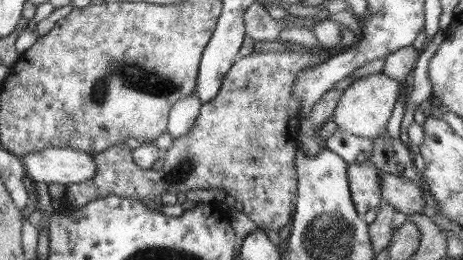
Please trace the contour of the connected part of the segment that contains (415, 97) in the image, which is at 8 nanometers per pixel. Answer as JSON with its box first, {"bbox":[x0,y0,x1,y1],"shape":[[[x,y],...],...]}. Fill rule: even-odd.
{"bbox":[399,28,444,147],"shape":[[[439,28],[433,39],[427,43],[427,46],[423,47],[422,53],[418,57],[416,68],[413,71],[411,77],[413,90],[406,101],[406,109],[402,119],[403,123],[401,123],[401,127],[399,128],[401,131],[399,138],[407,147],[412,145],[408,136],[408,128],[414,122],[415,110],[421,102],[430,98],[432,93],[432,85],[429,81],[430,59],[435,54],[444,38],[444,31]]]}

